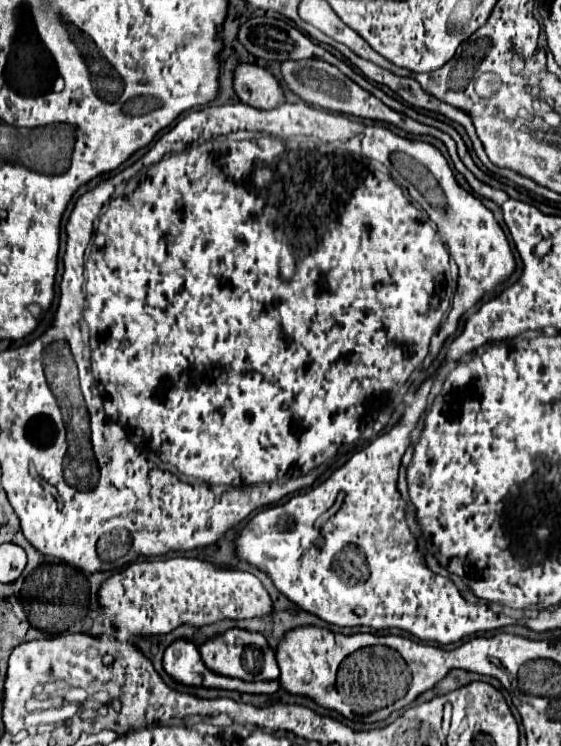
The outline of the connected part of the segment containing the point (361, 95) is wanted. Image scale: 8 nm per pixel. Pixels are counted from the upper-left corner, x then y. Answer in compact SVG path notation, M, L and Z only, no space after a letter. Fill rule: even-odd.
M304 59L304 61L298 61L298 63L296 63L296 61L284 61L284 63L282 63L282 77L284 77L284 83L286 83L296 95L300 95L306 103L318 105L318 107L328 109L328 111L334 111L334 113L344 113L344 115L354 115L354 117L362 117L362 119L392 123L392 125L396 125L398 129L410 133L410 135L430 135L430 137L440 139L440 141L446 145L448 155L450 155L450 159L452 159L456 171L464 175L464 179L468 181L468 185L472 187L472 191L474 191L476 195L486 197L486 199L492 199L492 201L498 203L498 205L502 205L502 203L508 199L508 195L506 195L504 191L492 189L492 187L480 183L480 181L464 167L464 163L460 161L460 157L458 157L458 153L456 153L456 143L450 139L450 135L446 135L446 133L442 133L442 131L438 131L438 129L434 129L434 127L422 125L422 123L410 119L410 117L406 117L406 115L402 115L402 113L392 111L392 109L386 107L380 99L376 99L374 95L370 95L368 91L364 91L360 85L356 85L352 79L348 79L344 73L340 73L334 65L330 65L330 63L326 63L326 61L320 61L320 59Z

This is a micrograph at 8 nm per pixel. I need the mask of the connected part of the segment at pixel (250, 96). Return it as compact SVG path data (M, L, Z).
M240 65L234 75L234 89L242 103L258 109L278 107L284 101L284 89L276 77L258 65Z

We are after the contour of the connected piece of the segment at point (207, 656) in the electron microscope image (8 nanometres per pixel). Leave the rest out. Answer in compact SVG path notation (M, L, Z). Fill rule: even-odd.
M230 629L224 635L218 635L210 641L206 641L200 647L200 655L202 655L202 661L206 663L206 667L210 667L210 671L218 671L218 675L224 675L224 677L246 679L250 683L280 677L280 669L278 669L274 651L268 647L264 635L260 635L260 633Z

